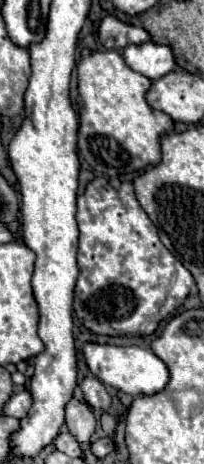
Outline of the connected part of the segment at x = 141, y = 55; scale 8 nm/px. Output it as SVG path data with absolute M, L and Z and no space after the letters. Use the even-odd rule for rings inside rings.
M152 41L124 47L122 57L132 71L142 73L144 77L152 77L152 81L160 79L176 67L170 47L156 45Z

